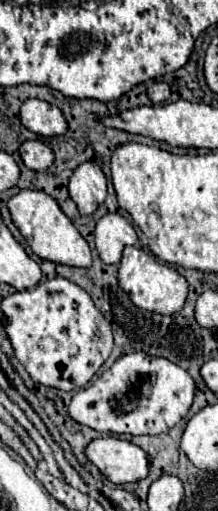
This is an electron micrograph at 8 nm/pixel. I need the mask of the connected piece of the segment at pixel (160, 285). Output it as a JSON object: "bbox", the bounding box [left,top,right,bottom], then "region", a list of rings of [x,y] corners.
{"bbox":[118,246,188,316],"region":[[[136,246],[124,248],[122,262],[118,268],[118,284],[138,308],[156,312],[162,316],[172,316],[174,312],[178,312],[184,306],[184,300],[188,296],[188,284],[186,284],[184,276],[180,276],[172,266],[158,262],[152,254],[144,252]]]}

